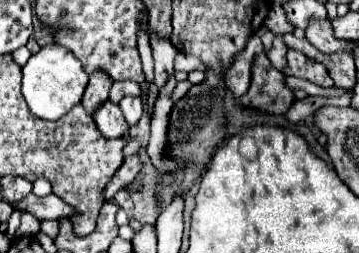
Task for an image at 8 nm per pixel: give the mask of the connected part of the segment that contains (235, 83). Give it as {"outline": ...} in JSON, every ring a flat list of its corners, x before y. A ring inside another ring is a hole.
{"outline":[[253,35,243,51,239,51,233,61,231,61,231,67,227,71,223,71,223,81,227,85,227,89,233,93,233,97,241,97,247,89,249,89,249,83,251,83,251,63,255,59,255,55,259,55,263,51,263,45,261,45,261,39,257,35]]}

